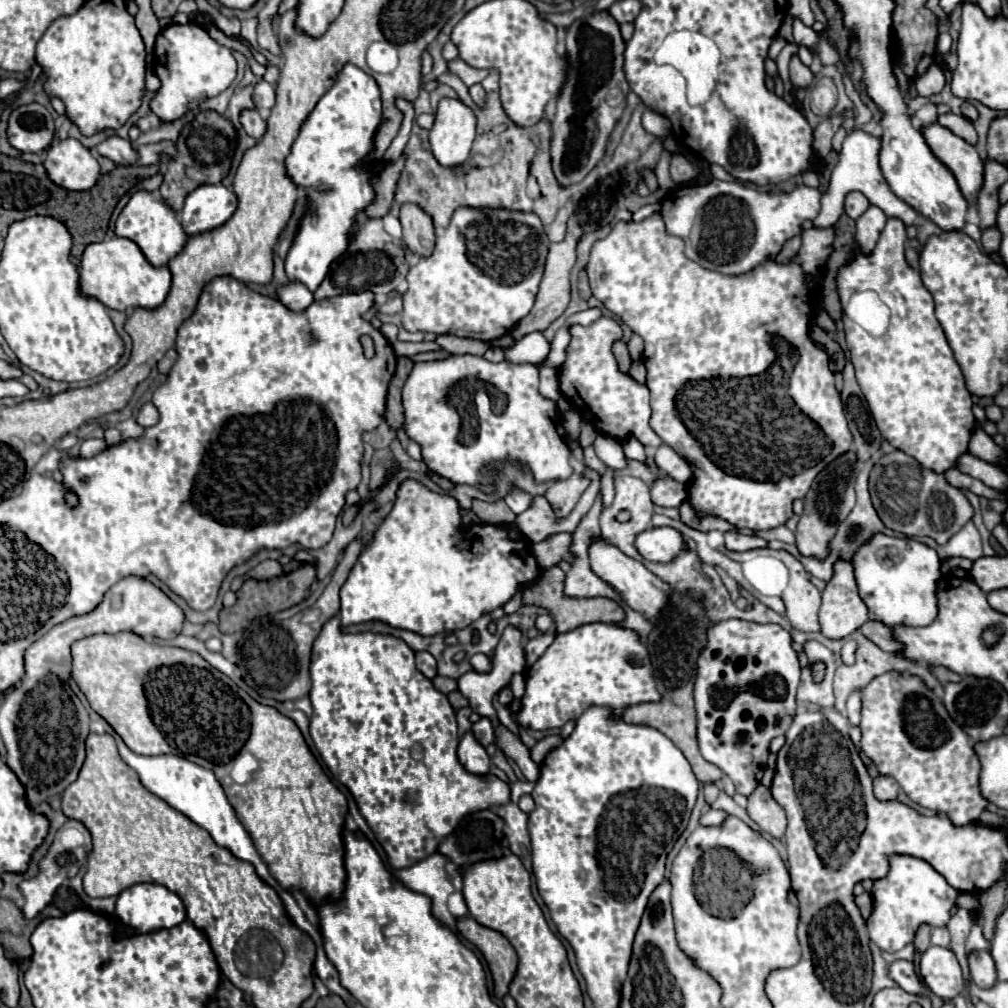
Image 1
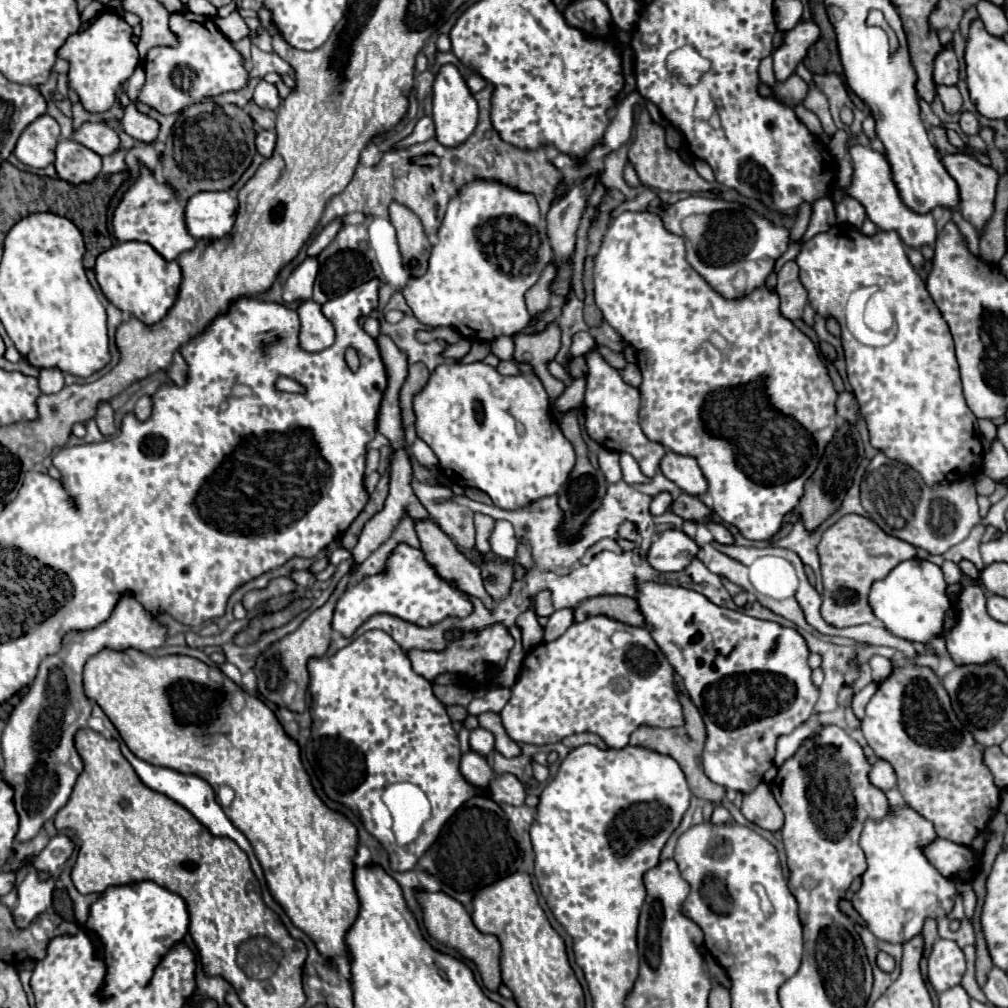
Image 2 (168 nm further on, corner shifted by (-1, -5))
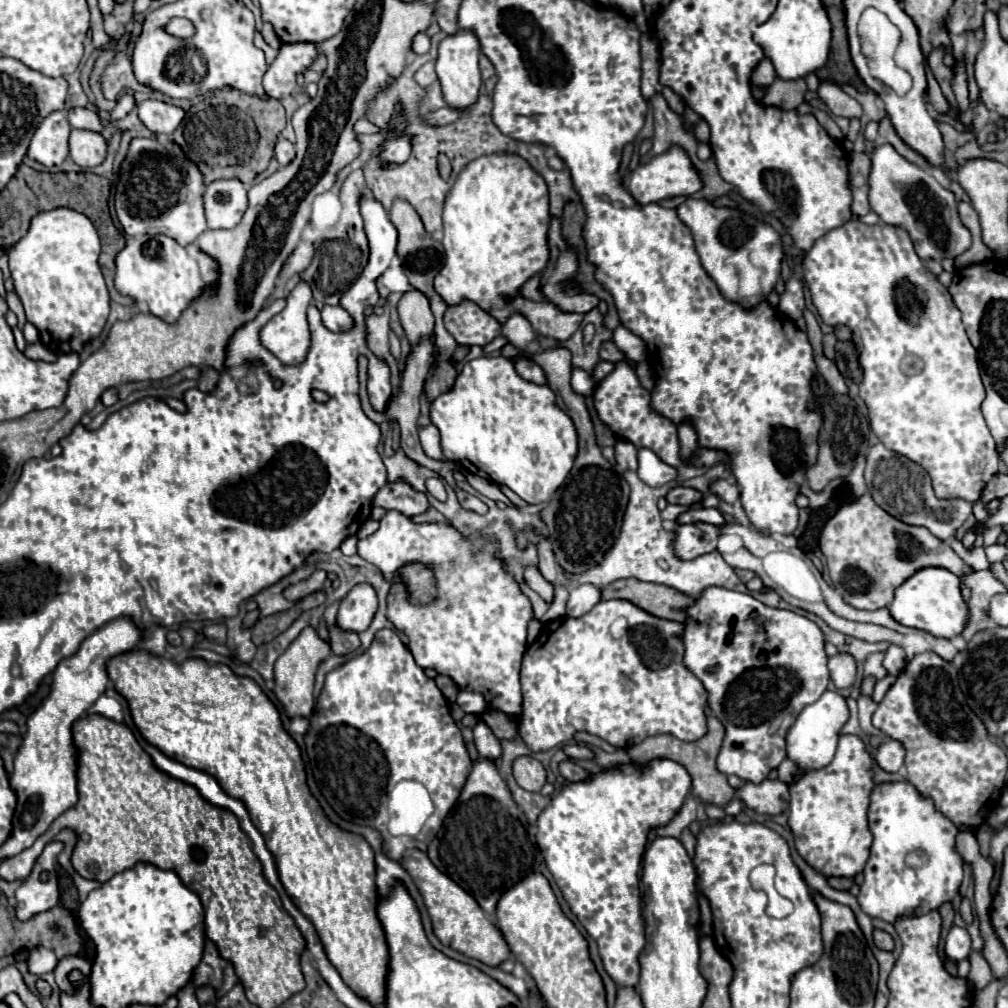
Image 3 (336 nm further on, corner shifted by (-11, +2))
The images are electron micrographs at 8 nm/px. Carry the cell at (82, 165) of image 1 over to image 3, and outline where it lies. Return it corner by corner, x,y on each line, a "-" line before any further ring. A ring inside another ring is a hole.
72,129
70,131
70,157
76,165
88,169
106,159
106,139
96,131

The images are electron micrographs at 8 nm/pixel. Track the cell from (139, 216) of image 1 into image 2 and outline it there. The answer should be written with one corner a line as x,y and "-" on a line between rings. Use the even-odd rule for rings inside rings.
140,168
138,182
124,194
122,202
118,204
112,226
118,242
130,242
130,240
146,242
154,250
158,250
158,254
168,262
176,260
182,252
192,250
196,244
196,240
186,230
182,202
176,198
174,190
168,184
158,184
154,174
148,172
146,168

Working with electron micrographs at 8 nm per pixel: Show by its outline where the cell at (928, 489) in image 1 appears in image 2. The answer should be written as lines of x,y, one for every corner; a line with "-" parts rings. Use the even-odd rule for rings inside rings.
884,454
874,456
866,468
860,496
868,516
886,534
910,542
916,548
928,550
930,554
944,554
954,544
962,542
974,526
984,522
978,514
972,478
964,478
952,484
928,486
916,470

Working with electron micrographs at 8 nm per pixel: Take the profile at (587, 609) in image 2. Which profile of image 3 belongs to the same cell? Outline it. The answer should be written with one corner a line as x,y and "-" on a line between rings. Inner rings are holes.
620,579
610,583
602,589
602,599
628,599
644,611
670,621
686,621
686,609
696,601
690,595
680,595
680,591
672,587
640,583
638,579

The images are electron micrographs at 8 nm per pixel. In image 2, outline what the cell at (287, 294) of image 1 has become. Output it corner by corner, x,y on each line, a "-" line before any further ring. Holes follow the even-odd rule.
304,300
298,306
298,316
302,322
300,328
300,346
306,352
320,352
334,344
334,328
320,312
320,304
314,300

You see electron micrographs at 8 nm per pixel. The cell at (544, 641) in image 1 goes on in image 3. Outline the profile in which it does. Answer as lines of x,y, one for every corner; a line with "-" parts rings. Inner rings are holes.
576,585
572,591
570,591
570,597
568,597
568,609
566,609
566,615
570,617
582,617
584,613
588,613
598,601
600,601
602,593
598,587
592,587
592,585

